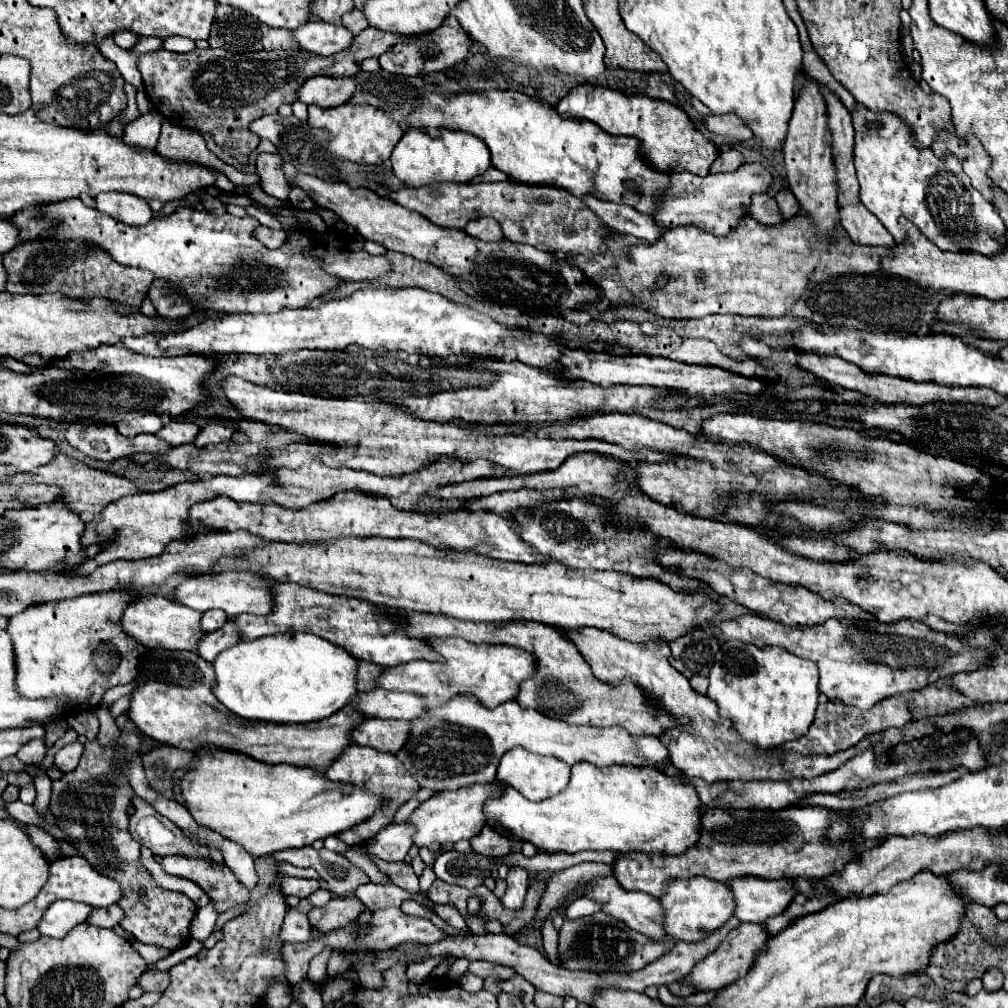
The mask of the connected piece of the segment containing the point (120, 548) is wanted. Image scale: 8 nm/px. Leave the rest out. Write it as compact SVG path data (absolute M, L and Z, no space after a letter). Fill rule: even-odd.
M263 473L263 475L239 475L239 477L229 477L229 475L215 475L215 477L205 477L199 481L187 481L187 483L177 483L169 489L157 491L157 493L137 493L137 495L127 495L125 499L119 499L117 503L111 503L105 507L103 515L95 515L93 521L87 523L85 531L85 543L99 543L101 539L109 539L113 531L121 531L113 543L101 553L97 553L93 559L87 559L85 565L81 563L78 567L70 570L73 573L91 573L95 567L105 565L109 561L117 559L149 559L157 557L165 551L165 547L171 541L181 541L183 539L183 521L189 521L189 509L195 503L203 503L209 499L215 499L219 493L227 497L243 497L235 501L251 501L251 503L261 503L261 495L267 487L273 487L277 481L273 475Z

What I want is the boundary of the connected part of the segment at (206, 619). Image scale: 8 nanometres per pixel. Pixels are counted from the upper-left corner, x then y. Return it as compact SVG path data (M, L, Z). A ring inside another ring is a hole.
M213 609L213 611L205 611L205 615L201 617L201 629L203 631L217 631L217 629L221 629L223 625L227 623L227 615L225 613L221 613L221 611L217 611L217 609Z

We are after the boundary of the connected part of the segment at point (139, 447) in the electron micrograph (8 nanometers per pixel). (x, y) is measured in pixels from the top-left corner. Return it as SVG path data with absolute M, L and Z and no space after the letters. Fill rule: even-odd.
M73 425L67 427L65 437L73 447L99 461L115 461L119 457L133 457L137 453L165 455L173 449L173 445L159 439L157 435L125 437L113 425L105 427Z

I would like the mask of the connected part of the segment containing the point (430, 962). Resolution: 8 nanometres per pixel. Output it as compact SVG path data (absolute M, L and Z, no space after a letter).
M427 959L425 963L411 963L407 967L407 979L411 979L411 983L423 983L429 979L431 969L439 963L441 963L441 959Z

